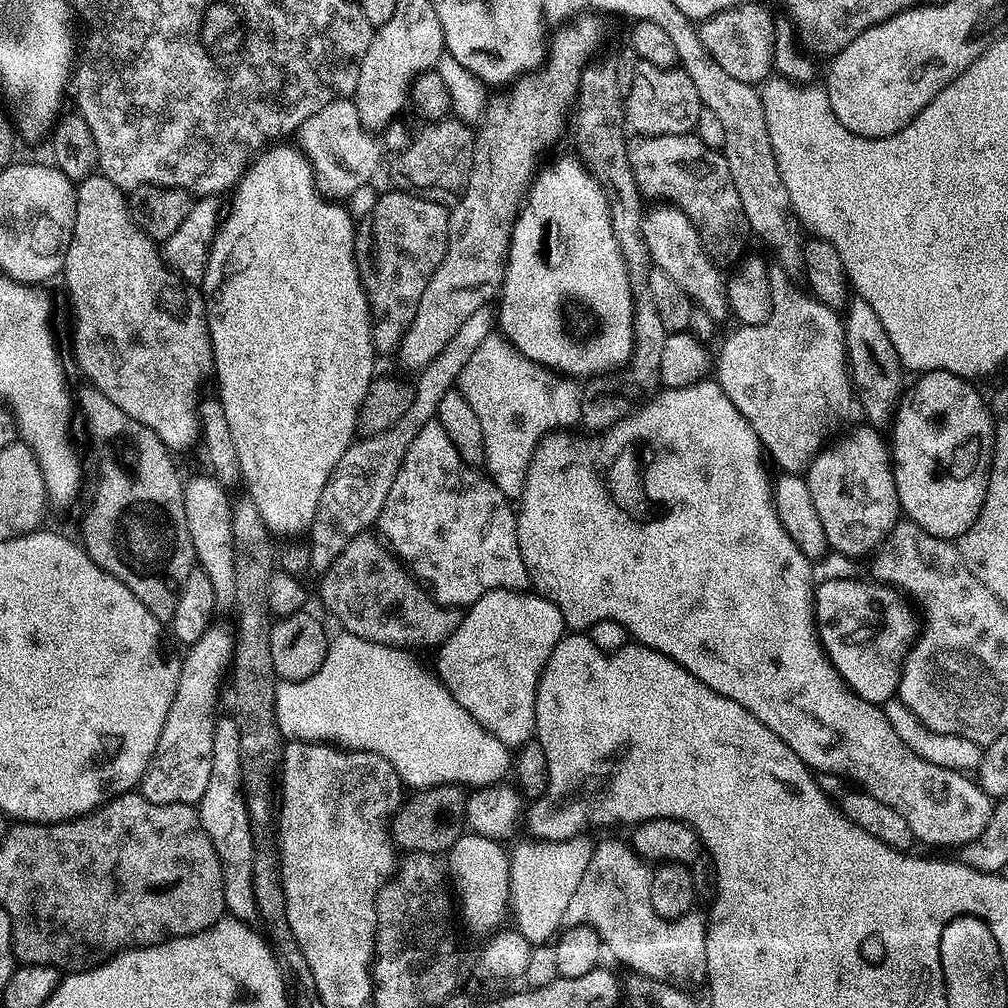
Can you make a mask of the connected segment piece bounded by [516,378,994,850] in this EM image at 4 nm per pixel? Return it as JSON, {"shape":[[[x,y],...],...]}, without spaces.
{"shape":[[[705,378],[699,380],[696,384],[691,384],[685,388],[664,388],[657,391],[651,397],[649,404],[644,404],[635,409],[632,415],[627,416],[625,420],[619,420],[618,423],[610,430],[610,434],[604,434],[600,440],[600,448],[595,448],[588,440],[575,440],[572,434],[552,434],[547,437],[539,446],[536,447],[536,453],[532,456],[532,461],[528,467],[526,474],[526,482],[524,483],[524,493],[520,495],[518,501],[518,515],[516,518],[516,529],[518,530],[518,546],[522,550],[522,558],[528,567],[528,574],[533,585],[537,584],[539,591],[547,596],[549,600],[555,602],[558,610],[564,615],[565,625],[572,630],[592,630],[595,624],[600,624],[603,620],[617,620],[618,623],[624,624],[624,628],[629,632],[631,639],[638,644],[645,644],[648,648],[658,650],[662,654],[666,654],[666,658],[670,658],[674,662],[678,662],[678,666],[682,666],[690,674],[694,674],[694,678],[698,678],[698,682],[702,682],[706,686],[710,686],[710,690],[714,690],[718,694],[722,694],[726,698],[730,698],[730,702],[738,702],[738,706],[742,706],[746,710],[750,710],[750,714],[754,714],[754,718],[758,718],[758,722],[762,722],[762,726],[766,726],[770,730],[774,730],[774,734],[778,734],[778,738],[782,738],[782,742],[786,742],[786,746],[790,746],[790,750],[794,750],[794,754],[798,754],[798,758],[802,758],[802,762],[808,765],[809,768],[815,770],[820,774],[831,774],[839,776],[845,781],[853,780],[853,785],[859,786],[863,791],[868,792],[874,798],[878,798],[878,802],[882,802],[886,806],[890,806],[890,810],[898,810],[902,814],[902,818],[906,818],[906,822],[910,825],[910,830],[914,830],[917,841],[922,845],[933,844],[936,848],[953,848],[959,849],[961,846],[968,844],[972,840],[977,840],[978,837],[986,830],[986,822],[990,822],[990,814],[994,807],[993,797],[981,790],[979,783],[971,775],[955,772],[954,770],[946,770],[942,766],[934,766],[934,762],[926,762],[926,758],[922,758],[918,754],[914,754],[914,750],[910,750],[910,746],[906,746],[906,742],[902,742],[902,738],[898,738],[898,733],[894,731],[894,726],[890,726],[890,722],[886,718],[883,707],[878,704],[871,704],[866,702],[860,695],[845,684],[843,678],[838,674],[838,670],[828,660],[823,648],[820,646],[820,635],[816,632],[816,610],[814,607],[814,579],[812,580],[812,568],[814,568],[813,561],[806,558],[806,554],[802,554],[802,550],[798,550],[798,546],[794,546],[794,538],[790,538],[790,534],[786,534],[786,530],[782,526],[782,522],[778,522],[778,514],[776,507],[772,501],[772,485],[773,481],[768,480],[768,472],[764,469],[764,464],[760,461],[762,457],[762,449],[760,446],[760,439],[754,434],[754,430],[750,426],[750,422],[746,422],[746,418],[742,418],[742,414],[738,414],[738,410],[734,406],[734,402],[730,402],[730,398],[726,398],[726,394],[722,390],[722,386],[716,383],[715,379]]]}

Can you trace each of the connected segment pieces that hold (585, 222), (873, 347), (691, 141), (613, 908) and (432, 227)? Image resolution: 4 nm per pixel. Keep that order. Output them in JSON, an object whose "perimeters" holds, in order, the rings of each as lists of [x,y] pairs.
{"perimeters":[[[[573,156],[548,164],[541,172],[539,169],[528,185],[512,227],[504,283],[498,293],[498,328],[521,355],[557,374],[579,378],[612,372],[633,359],[636,302],[628,263],[612,225],[608,193],[599,179]]],[[[853,295],[847,301],[842,319],[848,367],[855,391],[858,393],[858,404],[864,407],[864,416],[868,419],[865,421],[872,426],[891,425],[902,389],[905,387],[904,376],[906,377],[905,369],[894,350],[894,342],[890,342],[890,334],[886,334],[882,318],[874,314],[874,306],[870,306],[870,302],[866,302],[858,295]]],[[[692,132],[636,136],[629,143],[630,170],[645,197],[660,196],[667,203],[681,208],[698,230],[704,253],[721,270],[740,264],[745,255],[750,229],[738,198],[738,186],[730,178],[728,159],[719,148],[706,146]]],[[[597,841],[588,867],[564,911],[562,928],[589,925],[597,929],[607,953],[628,966],[635,975],[701,985],[708,976],[705,917],[694,910],[678,920],[666,920],[654,914],[650,897],[651,873],[649,865],[625,841]]],[[[391,191],[377,198],[376,205],[368,212],[368,221],[356,230],[356,264],[360,267],[360,280],[368,293],[368,303],[378,317],[374,336],[381,353],[395,353],[399,349],[406,330],[410,330],[410,322],[414,322],[414,314],[418,314],[418,302],[422,302],[426,282],[430,282],[434,270],[440,268],[448,245],[449,209],[445,205],[415,196],[413,192]]]]}

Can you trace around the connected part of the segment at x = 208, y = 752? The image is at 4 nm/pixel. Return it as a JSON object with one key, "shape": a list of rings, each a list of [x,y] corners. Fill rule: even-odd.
{"shape":[[[219,626],[213,627],[198,642],[194,642],[183,653],[178,678],[178,690],[174,702],[170,706],[170,714],[166,714],[166,722],[162,726],[162,734],[158,738],[158,746],[154,750],[152,760],[148,764],[144,776],[140,779],[138,791],[140,795],[155,804],[191,804],[199,805],[202,794],[206,794],[206,786],[210,783],[210,762],[214,758],[214,738],[212,732],[216,728],[217,717],[211,716],[208,710],[214,704],[214,696],[218,688],[218,680],[222,670],[233,661],[234,640]]]}

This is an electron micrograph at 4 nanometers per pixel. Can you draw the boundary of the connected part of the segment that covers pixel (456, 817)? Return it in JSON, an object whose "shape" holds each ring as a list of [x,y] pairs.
{"shape":[[[439,784],[433,788],[417,791],[401,805],[392,819],[390,827],[395,843],[403,851],[405,848],[405,853],[408,854],[427,854],[436,858],[439,857],[439,852],[440,855],[447,853],[448,849],[454,846],[454,842],[458,842],[458,838],[465,835],[468,798],[469,793],[459,784]]]}

